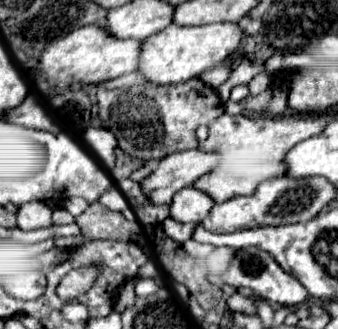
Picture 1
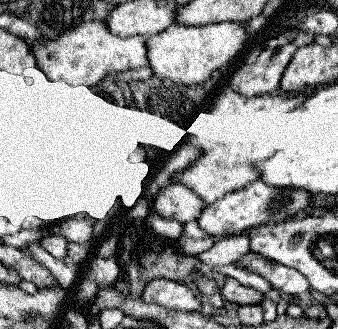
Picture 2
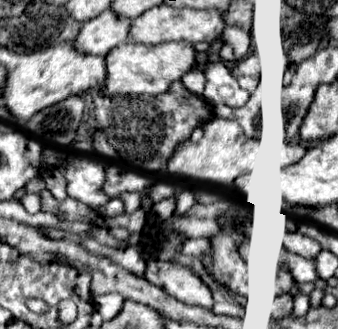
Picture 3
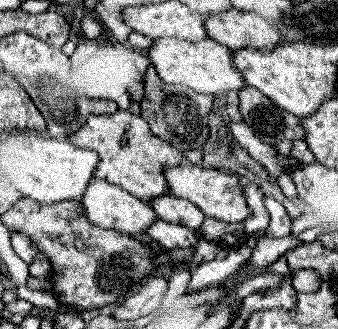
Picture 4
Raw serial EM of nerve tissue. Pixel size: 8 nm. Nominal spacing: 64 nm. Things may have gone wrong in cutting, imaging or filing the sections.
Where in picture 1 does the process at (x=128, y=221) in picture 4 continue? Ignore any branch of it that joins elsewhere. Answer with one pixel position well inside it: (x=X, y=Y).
(x=279, y=202)

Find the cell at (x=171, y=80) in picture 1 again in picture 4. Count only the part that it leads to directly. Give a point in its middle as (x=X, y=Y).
(x=207, y=67)

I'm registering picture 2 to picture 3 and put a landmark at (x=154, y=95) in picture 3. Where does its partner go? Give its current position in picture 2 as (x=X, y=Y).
(x=191, y=87)

